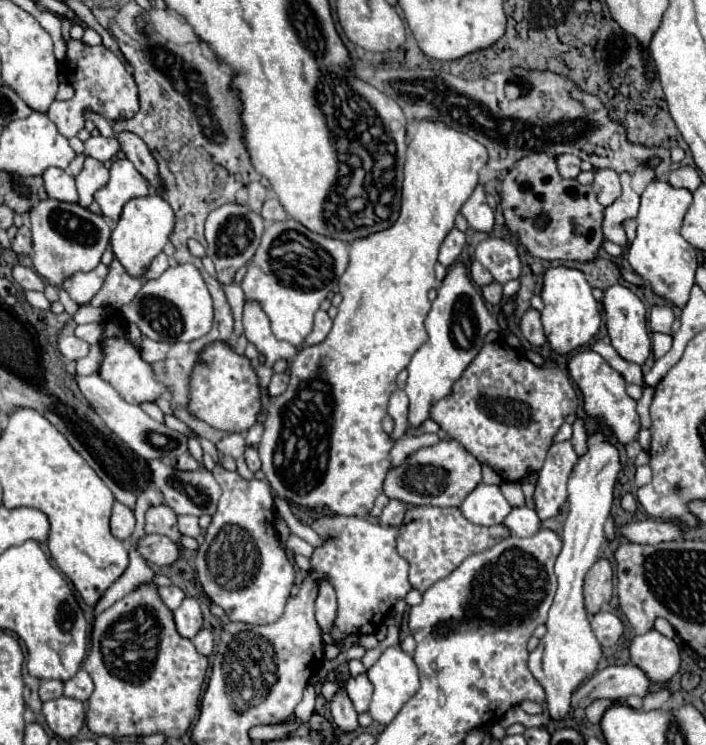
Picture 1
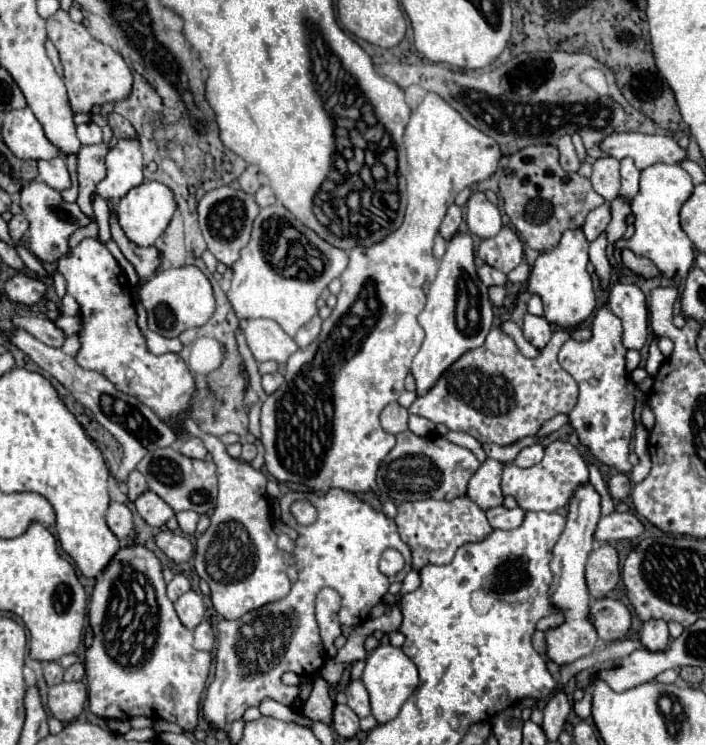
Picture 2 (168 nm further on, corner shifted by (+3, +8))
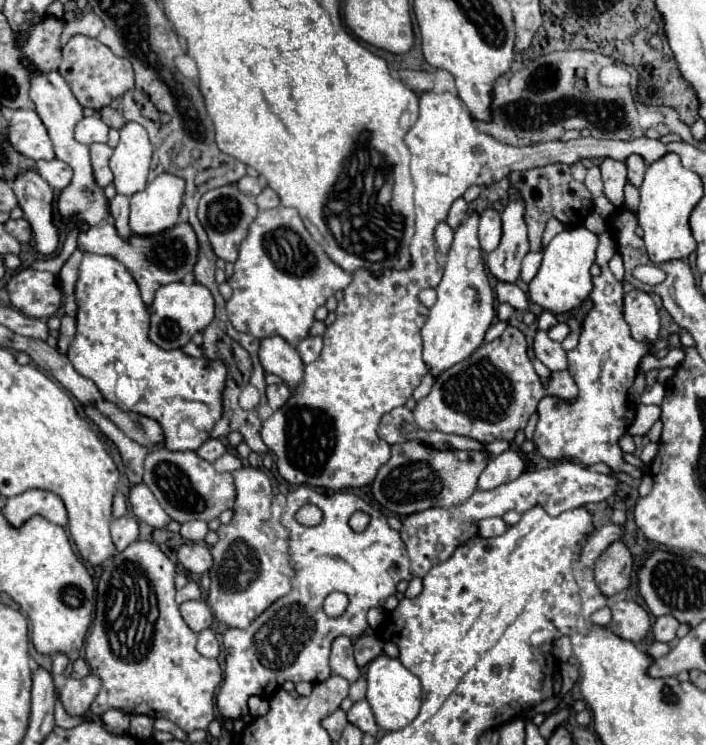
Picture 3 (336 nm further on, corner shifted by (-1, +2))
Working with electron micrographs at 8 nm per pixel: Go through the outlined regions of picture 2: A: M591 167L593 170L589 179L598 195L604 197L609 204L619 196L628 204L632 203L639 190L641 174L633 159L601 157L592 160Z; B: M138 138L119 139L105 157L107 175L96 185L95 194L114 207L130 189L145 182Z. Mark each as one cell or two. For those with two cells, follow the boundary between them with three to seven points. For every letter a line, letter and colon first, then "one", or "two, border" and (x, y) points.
A: two, border (620, 160), (620, 178), (619, 195)
B: one

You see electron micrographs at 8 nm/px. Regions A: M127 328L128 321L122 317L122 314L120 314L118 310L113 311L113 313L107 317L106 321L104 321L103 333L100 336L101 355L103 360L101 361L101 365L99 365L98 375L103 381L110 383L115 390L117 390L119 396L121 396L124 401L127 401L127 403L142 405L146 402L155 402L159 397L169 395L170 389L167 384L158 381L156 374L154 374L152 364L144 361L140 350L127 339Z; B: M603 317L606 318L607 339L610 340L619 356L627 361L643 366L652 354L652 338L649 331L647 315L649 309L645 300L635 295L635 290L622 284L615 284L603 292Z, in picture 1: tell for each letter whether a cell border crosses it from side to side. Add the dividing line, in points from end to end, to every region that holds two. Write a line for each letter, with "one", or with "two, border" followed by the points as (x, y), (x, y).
A: one
B: one

